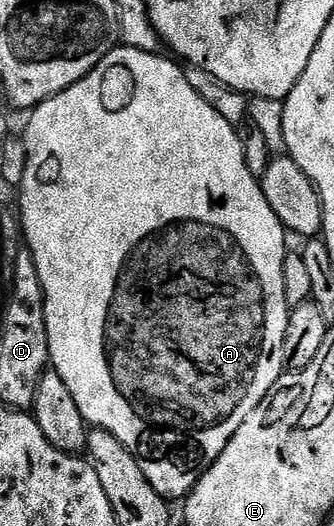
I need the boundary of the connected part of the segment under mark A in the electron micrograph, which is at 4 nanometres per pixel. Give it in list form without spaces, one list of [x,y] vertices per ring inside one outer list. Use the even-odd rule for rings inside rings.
[[[126,46],[112,48],[111,53],[85,78],[81,78],[61,94],[49,98],[44,104],[39,104],[30,113],[30,116],[31,121],[27,124],[27,136],[25,135],[27,146],[25,178],[17,185],[17,200],[19,196],[17,215],[21,221],[22,239],[25,241],[26,251],[31,252],[33,262],[37,262],[37,274],[41,274],[41,286],[45,290],[45,298],[47,299],[45,302],[45,330],[49,338],[50,367],[59,375],[61,382],[65,382],[65,386],[69,386],[69,394],[73,394],[73,402],[77,402],[77,410],[81,410],[88,425],[91,428],[100,428],[113,434],[113,438],[117,438],[117,442],[121,442],[121,446],[130,450],[133,458],[137,458],[137,462],[141,466],[141,474],[145,474],[145,478],[149,478],[149,486],[153,486],[153,490],[157,490],[157,494],[161,494],[171,502],[179,499],[182,501],[191,495],[195,483],[206,474],[207,470],[213,466],[215,459],[223,453],[225,446],[233,438],[233,434],[237,434],[241,422],[245,422],[245,418],[249,418],[249,414],[253,414],[253,410],[257,410],[257,406],[264,403],[270,396],[272,386],[277,383],[285,371],[283,347],[285,346],[287,323],[291,314],[285,298],[285,270],[283,267],[289,251],[289,245],[287,245],[289,233],[277,218],[277,214],[273,214],[273,206],[269,206],[269,198],[265,198],[260,177],[254,176],[249,170],[245,140],[242,135],[239,137],[235,133],[238,132],[236,125],[225,122],[225,118],[221,118],[221,114],[217,114],[217,110],[213,110],[213,106],[209,106],[209,102],[205,102],[205,98],[201,98],[197,94],[197,90],[193,90],[193,86],[189,86],[186,71],[182,67],[179,69],[177,65],[170,64],[163,57],[163,54],[142,52]]]

